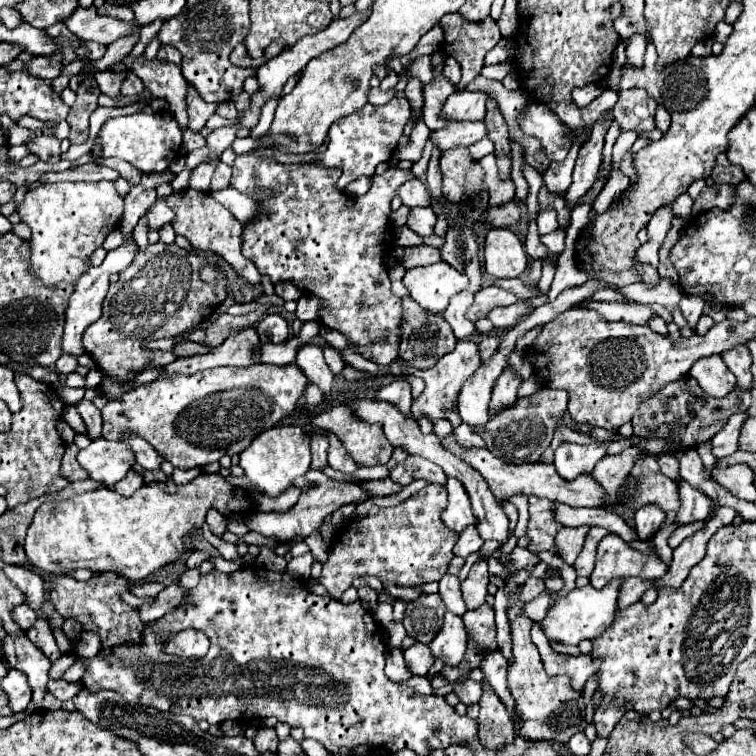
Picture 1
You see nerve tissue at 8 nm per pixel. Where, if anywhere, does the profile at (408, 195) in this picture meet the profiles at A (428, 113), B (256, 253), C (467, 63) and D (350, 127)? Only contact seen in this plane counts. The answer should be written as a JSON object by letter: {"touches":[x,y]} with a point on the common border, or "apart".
{"A":"apart","B":{"touches":[403,183]},"C":"apart","D":"apart"}

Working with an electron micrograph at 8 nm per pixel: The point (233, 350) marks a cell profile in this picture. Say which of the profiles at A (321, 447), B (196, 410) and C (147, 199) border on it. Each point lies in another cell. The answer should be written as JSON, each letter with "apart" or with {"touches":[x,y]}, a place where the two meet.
{"A":"apart","B":{"touches":[211,368]},"C":"apart"}

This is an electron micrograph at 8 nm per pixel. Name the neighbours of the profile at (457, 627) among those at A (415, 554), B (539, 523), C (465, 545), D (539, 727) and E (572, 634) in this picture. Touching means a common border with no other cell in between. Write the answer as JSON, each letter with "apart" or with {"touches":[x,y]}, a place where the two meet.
{"A":"apart","B":"apart","C":"apart","D":"apart","E":"apart"}

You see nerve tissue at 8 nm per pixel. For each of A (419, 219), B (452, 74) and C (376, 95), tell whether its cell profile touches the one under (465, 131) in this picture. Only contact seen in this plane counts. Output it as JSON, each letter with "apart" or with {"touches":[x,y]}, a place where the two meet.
{"A":"apart","B":"apart","C":"apart"}

